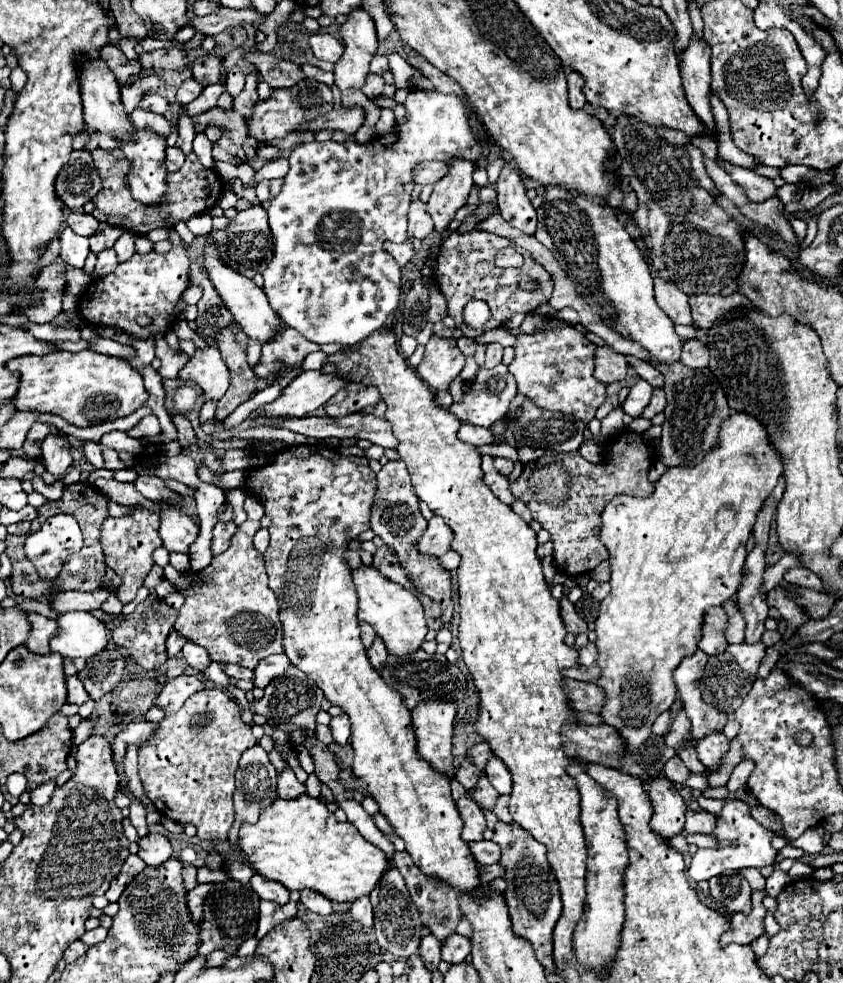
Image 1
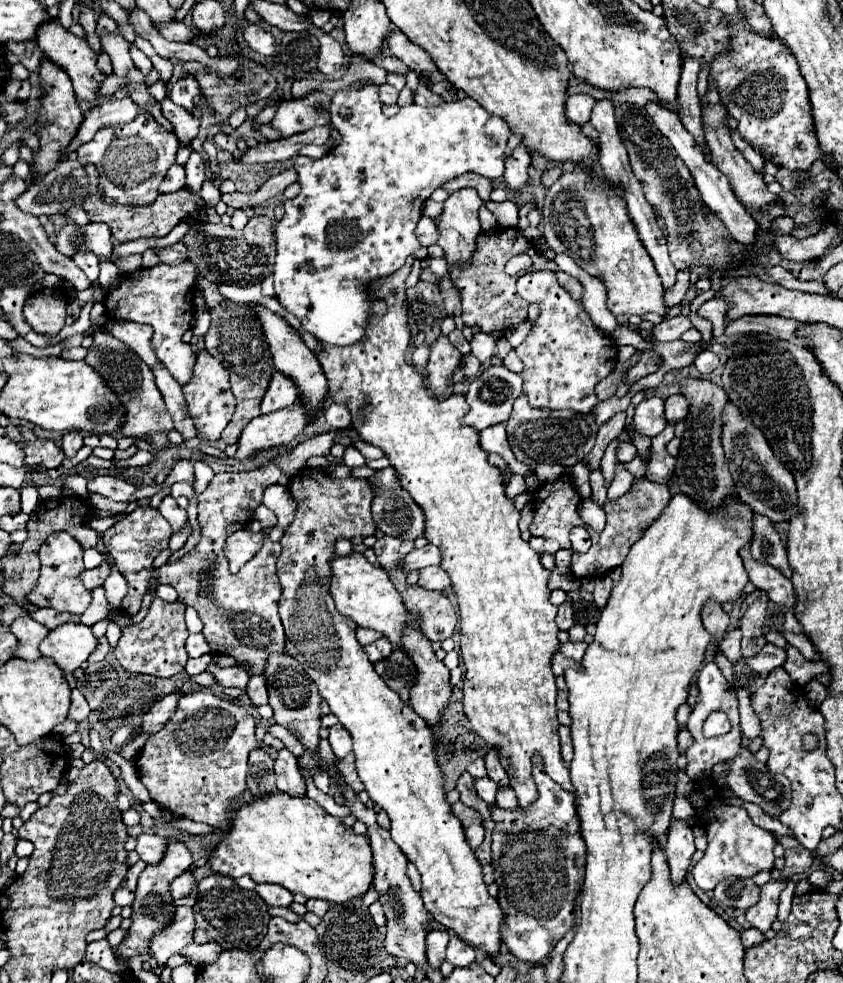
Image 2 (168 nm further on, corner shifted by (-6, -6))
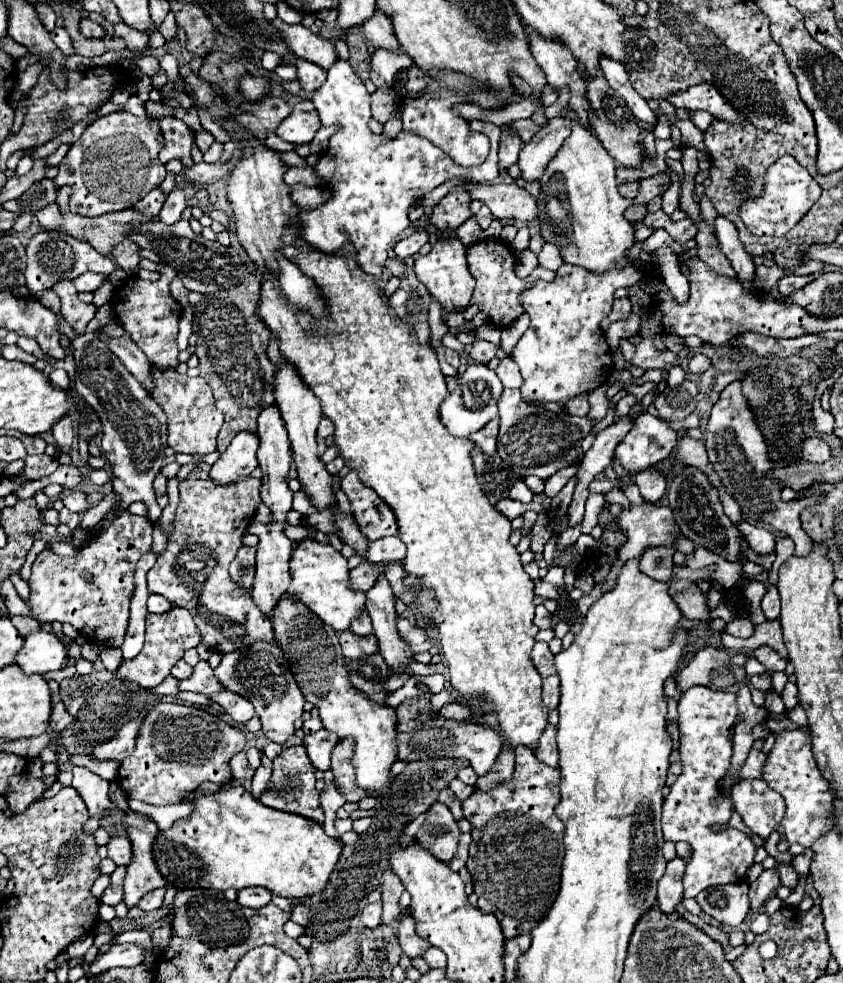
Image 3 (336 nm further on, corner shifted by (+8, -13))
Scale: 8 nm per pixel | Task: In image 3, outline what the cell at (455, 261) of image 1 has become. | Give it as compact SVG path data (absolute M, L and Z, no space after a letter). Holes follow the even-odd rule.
M487 239L487 241L481 241L481 243L475 243L467 249L467 263L471 274L476 275L477 287L475 287L475 293L473 293L473 305L477 305L483 313L487 313L487 317L499 325L499 327L507 327L511 325L519 315L523 315L523 305L519 303L519 295L523 291L523 287L533 287L535 279L545 279L545 281L551 281L555 277L553 271L545 269L545 267L537 267L531 277L527 279L519 279L513 271L513 251L507 243L499 243L499 241L493 241L493 239Z

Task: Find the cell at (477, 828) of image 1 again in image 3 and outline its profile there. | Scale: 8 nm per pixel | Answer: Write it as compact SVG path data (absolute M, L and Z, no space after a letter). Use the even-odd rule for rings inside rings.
M433 803L427 811L427 819L415 835L415 841L429 849L439 861L447 863L457 851L459 843L459 827L453 819L449 807L443 803Z

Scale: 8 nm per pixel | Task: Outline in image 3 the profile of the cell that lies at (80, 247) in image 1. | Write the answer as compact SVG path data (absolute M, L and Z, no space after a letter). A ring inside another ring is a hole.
M85 273L85 275L79 275L73 283L75 283L77 291L97 291L105 281L107 281L107 275Z

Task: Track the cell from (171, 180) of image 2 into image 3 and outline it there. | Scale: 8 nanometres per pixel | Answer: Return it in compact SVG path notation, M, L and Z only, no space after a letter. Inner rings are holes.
M157 187L157 189L149 191L143 199L139 199L133 205L133 209L139 211L139 213L143 213L145 217L157 217L159 211L161 211L161 207L163 207L163 203L165 203L165 193Z

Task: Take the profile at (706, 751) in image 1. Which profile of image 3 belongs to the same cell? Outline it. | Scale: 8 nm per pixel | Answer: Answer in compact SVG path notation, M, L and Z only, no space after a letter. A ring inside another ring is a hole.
M763 779L739 781L731 789L731 801L735 811L743 817L743 823L765 841L779 829L785 815L785 801L777 791L767 787Z

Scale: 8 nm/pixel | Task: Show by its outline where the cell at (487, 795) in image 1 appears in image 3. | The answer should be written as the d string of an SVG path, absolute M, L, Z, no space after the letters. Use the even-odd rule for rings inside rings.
M453 779L451 783L449 783L449 787L453 789L453 793L463 801L463 799L467 799L471 793L473 793L473 789L475 787L469 787L469 785L463 785L459 779Z

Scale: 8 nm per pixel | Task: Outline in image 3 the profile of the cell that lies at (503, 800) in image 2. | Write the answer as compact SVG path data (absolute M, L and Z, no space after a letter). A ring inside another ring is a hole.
M503 745L503 751L499 753L499 759L493 763L493 769L479 777L477 789L493 789L495 785L501 785L503 779L513 775L515 769L515 759L513 759L513 749L509 745Z

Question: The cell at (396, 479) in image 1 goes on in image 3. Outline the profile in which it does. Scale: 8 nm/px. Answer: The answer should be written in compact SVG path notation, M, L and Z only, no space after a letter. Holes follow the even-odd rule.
M349 471L349 475L341 481L343 491L351 503L351 513L369 541L377 541L381 537L397 533L397 521L393 511L385 507L385 503L379 499L379 495L375 495L373 489L359 483L355 471Z

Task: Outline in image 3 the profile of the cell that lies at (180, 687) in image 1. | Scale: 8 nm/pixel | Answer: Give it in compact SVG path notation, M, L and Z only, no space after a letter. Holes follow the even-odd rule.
M131 721L131 723L123 725L121 731L117 733L117 737L97 745L91 753L91 757L97 761L123 761L135 749L139 725L141 725L139 721Z

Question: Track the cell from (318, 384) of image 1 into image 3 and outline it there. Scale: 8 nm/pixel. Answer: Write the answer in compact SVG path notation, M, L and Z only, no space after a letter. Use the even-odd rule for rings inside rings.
M239 433L233 437L231 445L225 453L217 459L217 463L209 471L209 479L217 485L235 483L241 477L247 477L259 463L257 463L257 447L259 439L253 433Z

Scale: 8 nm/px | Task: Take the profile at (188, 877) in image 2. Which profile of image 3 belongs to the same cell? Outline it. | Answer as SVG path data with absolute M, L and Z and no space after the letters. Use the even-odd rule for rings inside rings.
M165 887L163 889L155 889L155 891L149 891L147 895L145 895L145 899L141 899L139 903L137 903L137 907L141 909L141 911L155 911L155 909L159 909L161 907L161 903L163 903L163 895L165 895Z

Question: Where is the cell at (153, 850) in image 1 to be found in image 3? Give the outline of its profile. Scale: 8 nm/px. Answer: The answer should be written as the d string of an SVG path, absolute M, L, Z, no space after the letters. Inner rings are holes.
M125 835L121 837L111 837L107 843L107 857L115 865L129 865L131 859L131 843Z

